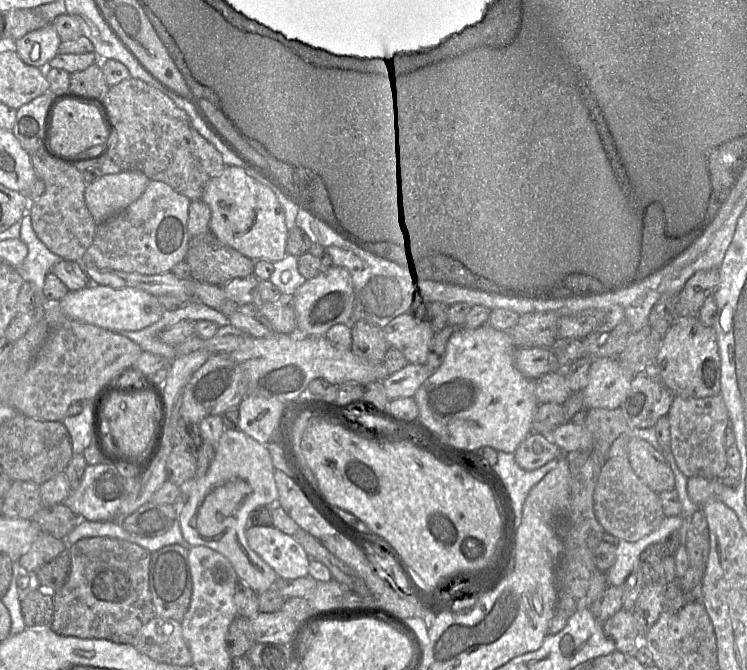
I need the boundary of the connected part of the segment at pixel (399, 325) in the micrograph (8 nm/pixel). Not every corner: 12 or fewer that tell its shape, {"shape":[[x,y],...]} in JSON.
{"shape":[[405,312],[384,326],[408,363],[426,363],[431,319]]}

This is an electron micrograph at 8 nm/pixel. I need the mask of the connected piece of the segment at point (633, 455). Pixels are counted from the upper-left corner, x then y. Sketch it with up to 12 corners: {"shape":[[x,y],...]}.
{"shape":[[630,435],[633,471],[652,491],[674,490],[673,471],[660,451]]}

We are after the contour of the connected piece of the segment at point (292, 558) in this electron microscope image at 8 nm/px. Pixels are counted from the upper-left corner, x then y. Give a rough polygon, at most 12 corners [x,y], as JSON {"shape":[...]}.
{"shape":[[249,526],[250,548],[279,579],[308,575],[309,556],[273,526]]}

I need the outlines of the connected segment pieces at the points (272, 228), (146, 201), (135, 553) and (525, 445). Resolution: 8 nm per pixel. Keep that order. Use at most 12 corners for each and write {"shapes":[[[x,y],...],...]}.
{"shapes":[[[225,166],[201,200],[209,230],[256,261],[287,254],[273,191]],[[150,180],[96,226],[100,267],[157,275],[185,260],[191,200]],[[106,536],[68,545],[52,630],[133,644],[156,616],[151,553]],[[531,433],[514,452],[517,464],[536,470],[564,455],[543,434]]]}

